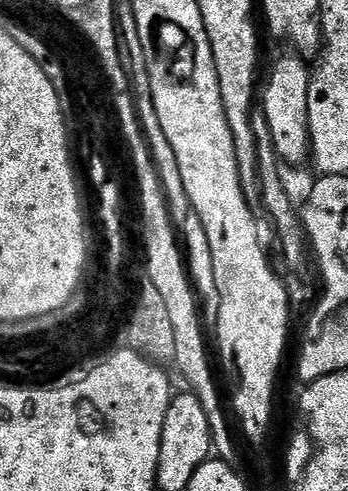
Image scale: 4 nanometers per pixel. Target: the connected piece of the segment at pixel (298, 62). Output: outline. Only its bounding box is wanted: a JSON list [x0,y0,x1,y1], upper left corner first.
[261,55,312,165]

